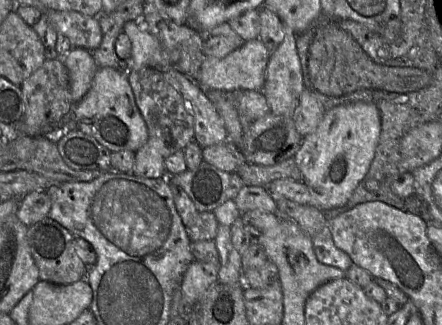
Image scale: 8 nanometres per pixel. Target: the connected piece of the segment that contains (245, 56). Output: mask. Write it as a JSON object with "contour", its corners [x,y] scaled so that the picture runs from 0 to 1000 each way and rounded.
{"contour":[[[588,117],[561,123],[505,178],[464,175],[443,225],[441,249],[459,274],[590,277],[600,252],[609,175],[611,163]]]}

